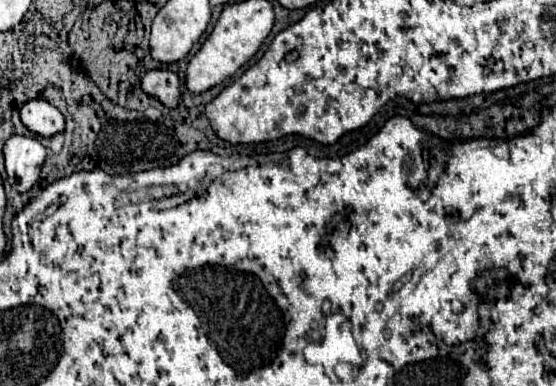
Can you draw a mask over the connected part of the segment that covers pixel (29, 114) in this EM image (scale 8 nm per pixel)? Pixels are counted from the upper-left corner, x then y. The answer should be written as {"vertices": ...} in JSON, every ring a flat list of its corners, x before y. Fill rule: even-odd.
{"vertices":[[44,99,28,101,20,109,20,117,30,131,42,137,52,137,54,133,64,131,64,115,60,113,60,109,56,109]]}

